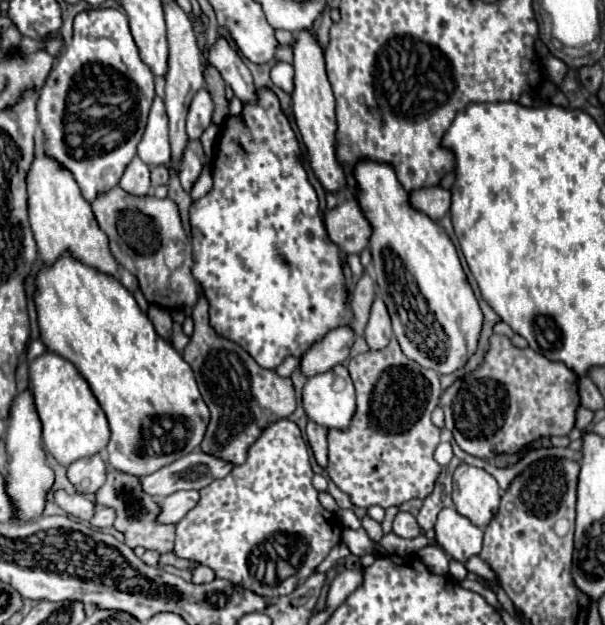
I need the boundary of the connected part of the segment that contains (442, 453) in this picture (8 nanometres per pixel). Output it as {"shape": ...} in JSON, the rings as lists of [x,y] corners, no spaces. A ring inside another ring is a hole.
{"shape":[[[439,442],[437,450],[435,450],[435,460],[437,460],[441,466],[445,466],[445,464],[449,464],[451,458],[453,458],[451,444],[449,444],[449,442]]]}

